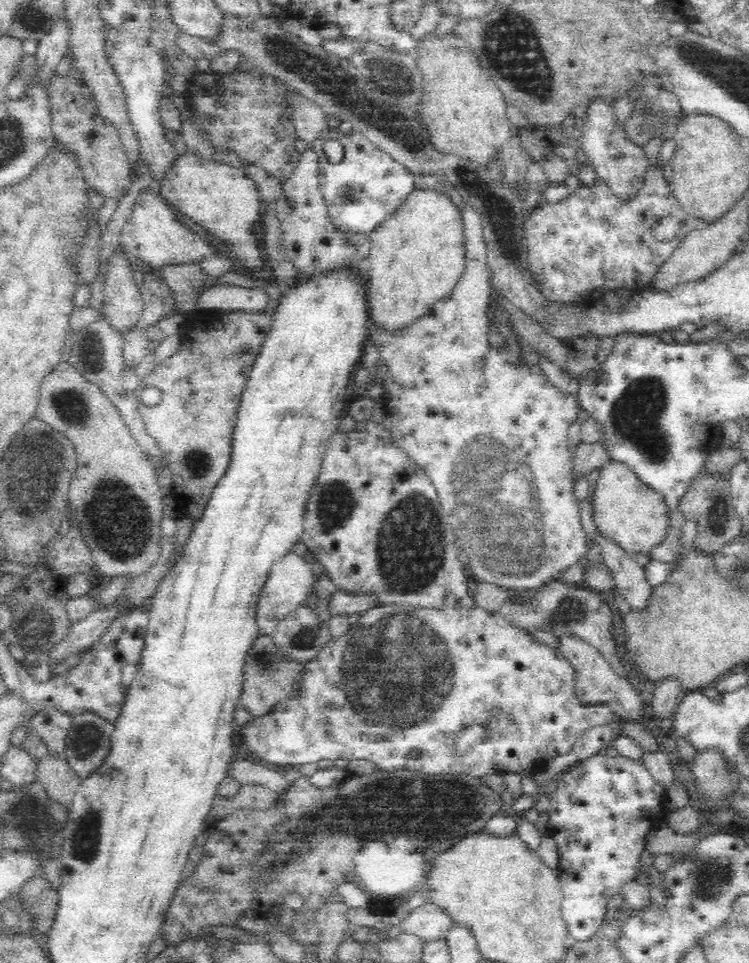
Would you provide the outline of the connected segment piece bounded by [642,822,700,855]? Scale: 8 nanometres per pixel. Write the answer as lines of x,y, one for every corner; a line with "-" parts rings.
656,822
642,836
642,839
644,839
642,848
654,855
670,853
675,849
684,852
686,848
690,848
694,844
694,840
699,838
698,834
695,833
688,836
680,836
668,824

